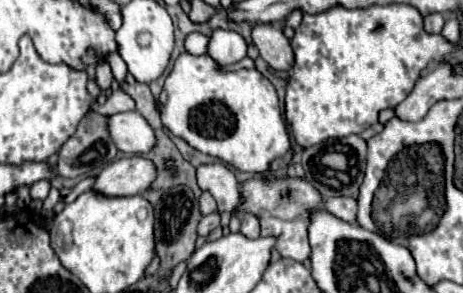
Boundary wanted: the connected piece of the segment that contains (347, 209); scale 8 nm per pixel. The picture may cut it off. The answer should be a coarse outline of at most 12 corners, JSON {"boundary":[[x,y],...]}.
{"boundary":[[346,196],[324,200],[324,210],[356,224],[356,200]]}

